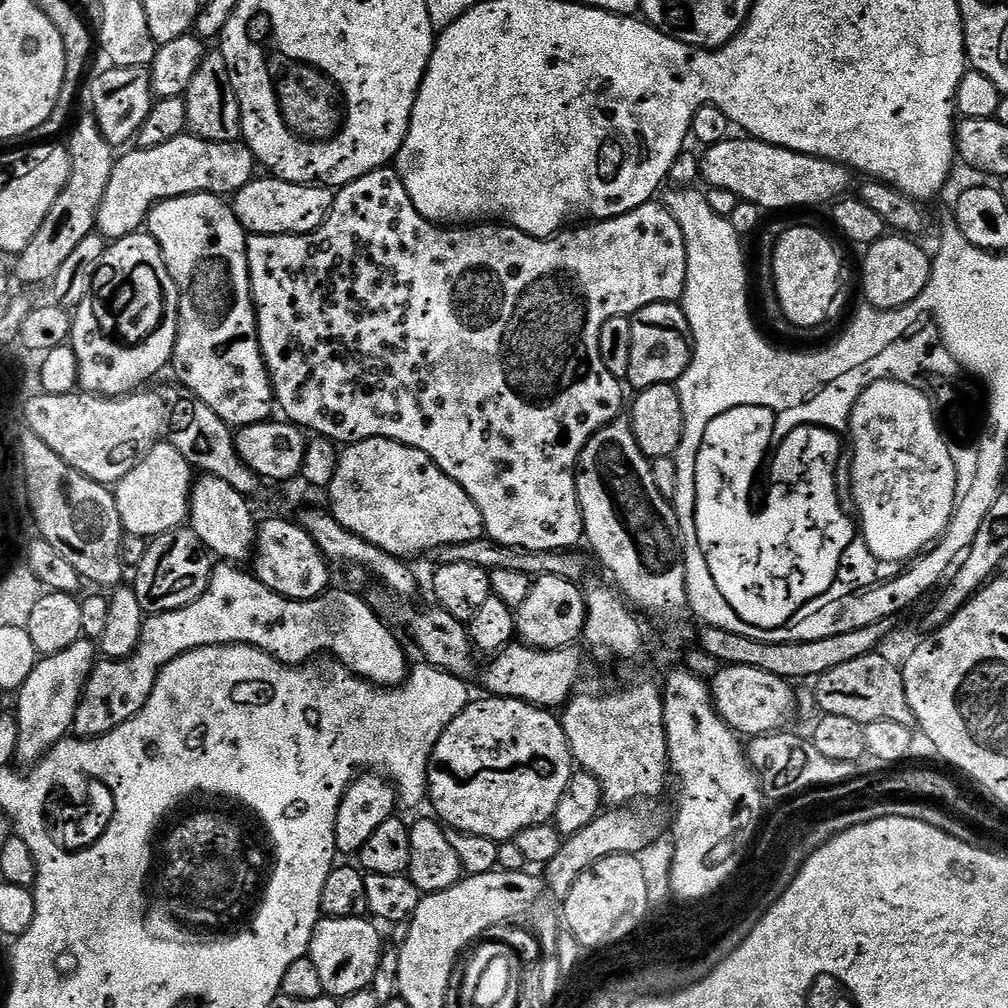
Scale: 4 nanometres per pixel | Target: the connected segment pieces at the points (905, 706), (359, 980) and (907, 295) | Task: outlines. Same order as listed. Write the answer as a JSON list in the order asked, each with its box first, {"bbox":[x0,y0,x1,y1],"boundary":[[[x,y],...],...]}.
[{"bbox":[815,654,914,728],"boundary":[[[871,654],[845,662],[815,677],[816,704],[824,714],[842,714],[842,718],[854,718],[854,722],[866,725],[870,722],[902,722],[912,728],[914,721],[910,702],[906,702],[904,674],[884,656]]]},{"bbox":[308,918,380,998],"boundary":[[[354,918],[321,919],[312,935],[312,945],[308,948],[321,986],[327,995],[343,998],[356,992],[363,992],[375,978],[380,968],[380,932],[371,919]]]},{"bbox":[860,234,933,310],"boundary":[[[885,234],[881,240],[867,245],[864,265],[860,268],[860,284],[869,305],[881,310],[895,310],[914,302],[928,284],[933,257],[919,248],[915,239],[899,234]]]}]

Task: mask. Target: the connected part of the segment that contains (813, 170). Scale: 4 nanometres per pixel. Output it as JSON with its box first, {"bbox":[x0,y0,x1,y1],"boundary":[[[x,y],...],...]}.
{"bbox":[700,136,854,210],"boundary":[[[735,136],[729,137],[725,140],[720,141],[712,146],[707,147],[700,159],[700,174],[703,183],[707,187],[729,190],[729,192],[733,193],[736,196],[737,201],[744,201],[746,203],[754,203],[761,210],[767,210],[767,208],[808,208],[811,204],[824,204],[827,205],[829,202],[835,202],[841,197],[845,195],[844,192],[848,187],[852,184],[852,179],[854,179],[853,173],[849,171],[847,168],[843,168],[840,164],[835,164],[832,160],[823,160],[822,158],[818,158],[817,156],[807,156],[806,154],[802,154],[801,152],[791,152],[790,150],[786,150],[785,148],[779,148],[778,146],[774,146],[773,144],[767,144],[766,142],[762,142],[761,140],[753,140],[751,138],[740,138],[744,140],[738,140]]]}

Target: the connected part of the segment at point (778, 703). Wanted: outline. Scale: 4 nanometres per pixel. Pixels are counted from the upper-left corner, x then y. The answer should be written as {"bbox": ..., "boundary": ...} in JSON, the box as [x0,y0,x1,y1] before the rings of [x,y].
{"bbox":[710,665,792,738],"boundary":[[[727,665],[727,666],[720,666],[717,667],[714,675],[711,677],[710,680],[710,691],[712,693],[712,703],[716,706],[716,712],[717,714],[722,717],[728,725],[732,727],[732,731],[739,734],[741,737],[744,738],[753,738],[755,736],[764,736],[764,735],[770,735],[774,732],[781,731],[785,727],[784,724],[788,720],[788,715],[792,712],[792,690],[789,687],[791,686],[789,684],[789,681],[787,679],[784,679],[780,677],[778,674],[772,674],[771,672],[767,670],[760,670],[759,668],[755,666],[744,666],[744,665]]]}

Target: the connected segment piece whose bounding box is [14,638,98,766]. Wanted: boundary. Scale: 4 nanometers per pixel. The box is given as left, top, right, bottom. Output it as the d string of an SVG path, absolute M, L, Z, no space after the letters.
M83 638L74 641L66 650L62 650L53 656L45 656L37 659L34 670L30 678L18 689L20 701L14 707L14 715L18 722L18 748L16 750L16 760L24 763L25 766L31 766L37 760L43 760L48 751L54 745L60 743L72 732L72 723L74 714L80 705L80 697L84 695L84 685L88 683L88 675L91 674L94 665L98 660L98 648L91 640Z

